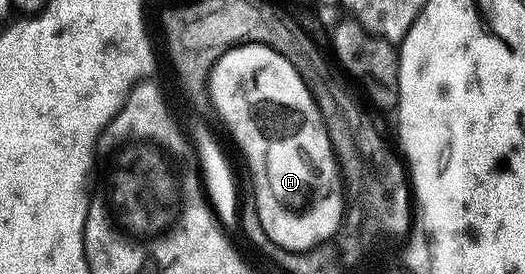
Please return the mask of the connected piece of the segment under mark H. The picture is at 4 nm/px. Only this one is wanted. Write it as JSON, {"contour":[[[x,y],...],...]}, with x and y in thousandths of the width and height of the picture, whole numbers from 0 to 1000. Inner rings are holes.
{"contour":[[[470,153],[440,172],[410,230],[406,259],[398,277],[398,369],[404,394],[413,398],[417,427],[429,442],[429,460],[436,471],[436,489],[444,500],[448,529],[459,544],[459,562],[467,573],[467,591],[474,602],[474,635],[482,646],[482,697],[478,719],[490,748],[493,810],[501,825],[501,843],[509,861],[535,909],[552,916],[585,916],[600,909],[606,898],[625,887],[627,869],[650,825],[650,807],[657,796],[657,708],[653,690],[653,639],[650,609],[642,584],[642,562],[636,555],[630,526],[630,504],[625,496],[623,467],[617,453],[617,431],[610,416],[610,394],[604,387],[596,343],[589,328],[579,292],[571,285],[570,263],[554,241],[554,226],[541,215],[539,204],[518,175],[499,168],[493,157]]]}

